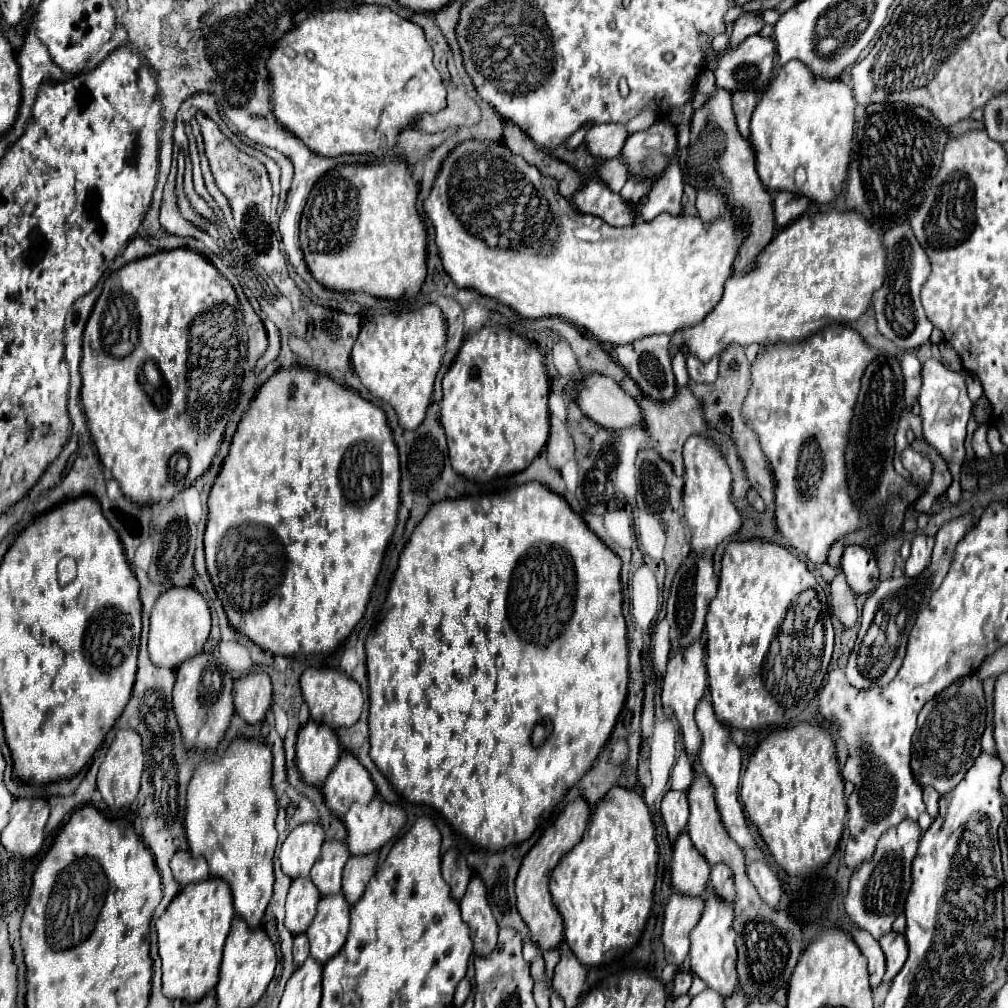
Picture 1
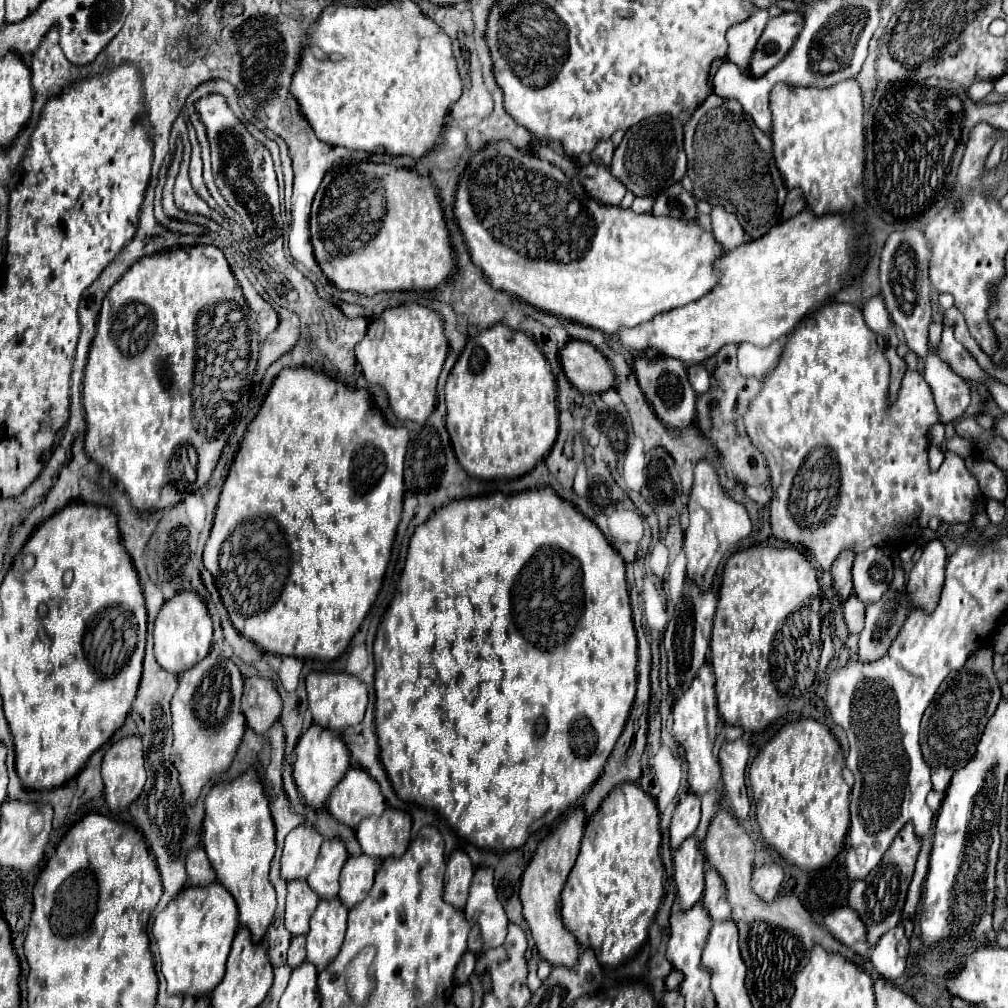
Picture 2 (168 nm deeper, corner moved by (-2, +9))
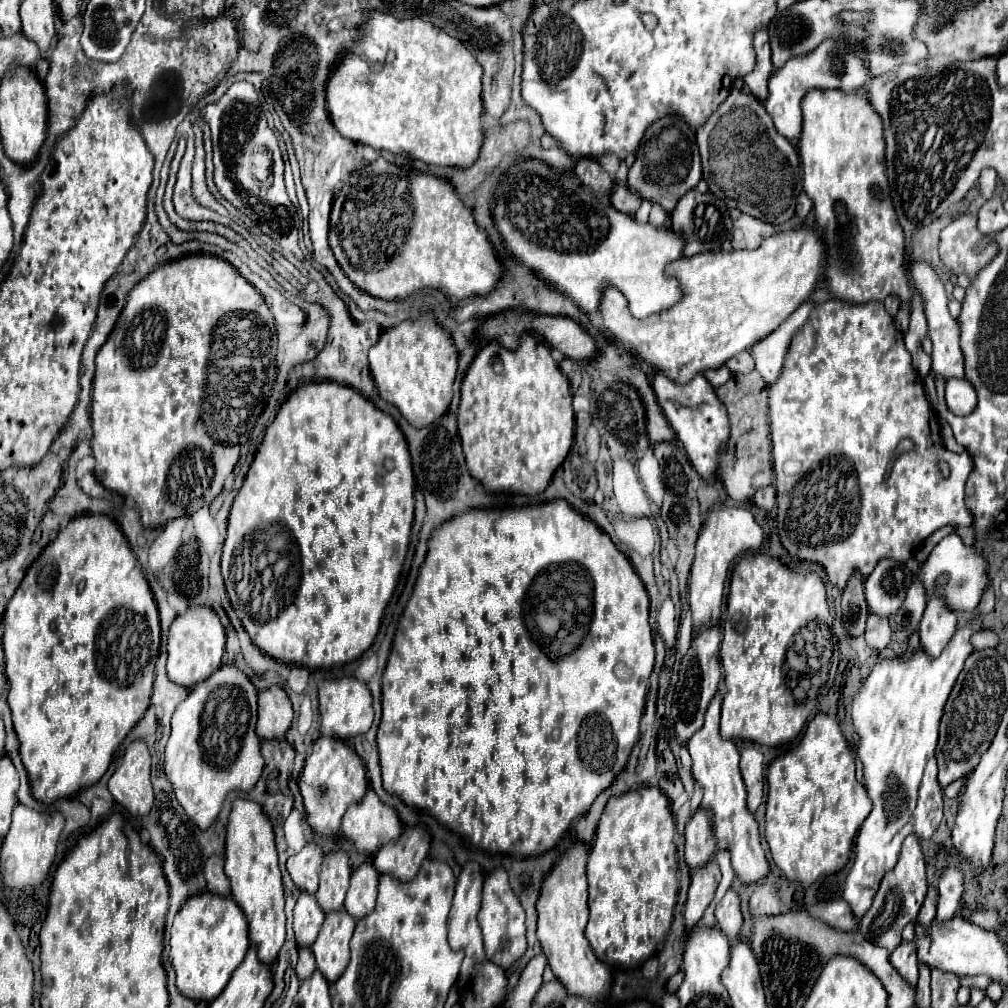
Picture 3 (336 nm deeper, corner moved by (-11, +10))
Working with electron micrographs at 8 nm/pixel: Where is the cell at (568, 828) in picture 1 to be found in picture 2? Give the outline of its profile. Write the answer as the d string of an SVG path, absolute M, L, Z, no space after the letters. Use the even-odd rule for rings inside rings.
M575 807L567 815L567 819L537 845L537 849L521 877L521 903L523 903L525 921L531 929L531 935L539 949L539 955L543 959L547 959L551 965L571 967L577 961L577 953L579 953L579 945L577 945L575 937L563 925L561 911L559 911L559 893L565 885L565 879L567 879L575 859L577 859L585 823L587 823L587 815L585 815L583 807Z

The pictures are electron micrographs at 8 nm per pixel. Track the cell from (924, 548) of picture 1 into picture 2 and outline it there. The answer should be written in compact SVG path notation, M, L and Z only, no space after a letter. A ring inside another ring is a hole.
M933 539L925 545L921 559L913 565L907 589L913 599L913 607L923 607L925 611L933 611L937 603L937 595L941 593L943 573L945 573L945 547L939 539Z

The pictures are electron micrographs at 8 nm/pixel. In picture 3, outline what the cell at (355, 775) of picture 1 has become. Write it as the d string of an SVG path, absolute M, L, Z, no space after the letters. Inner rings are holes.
M368 790L362 802L352 804L342 818L342 832L354 842L358 854L372 858L386 842L398 840L402 824L394 808L380 802L374 790Z

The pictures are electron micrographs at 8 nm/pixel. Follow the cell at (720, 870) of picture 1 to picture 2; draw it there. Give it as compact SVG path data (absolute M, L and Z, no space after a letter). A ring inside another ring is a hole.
M713 867L705 873L705 893L703 893L703 905L707 907L713 921L727 921L731 919L731 907L727 903L727 887L721 875Z

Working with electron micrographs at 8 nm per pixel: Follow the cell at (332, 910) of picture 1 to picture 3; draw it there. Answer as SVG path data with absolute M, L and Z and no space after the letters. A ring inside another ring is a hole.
M330 912L322 924L322 932L312 946L316 954L316 968L318 972L332 984L340 978L342 970L348 966L350 960L350 938L354 932L354 918L346 912Z

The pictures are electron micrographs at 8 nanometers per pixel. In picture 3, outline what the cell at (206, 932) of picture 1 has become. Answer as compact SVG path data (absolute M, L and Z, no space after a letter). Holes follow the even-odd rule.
M210 892L188 898L174 918L170 938L170 962L176 972L178 990L186 998L212 1002L228 984L232 972L242 964L248 948L246 918L232 898Z

